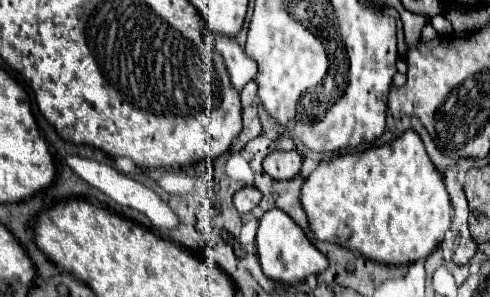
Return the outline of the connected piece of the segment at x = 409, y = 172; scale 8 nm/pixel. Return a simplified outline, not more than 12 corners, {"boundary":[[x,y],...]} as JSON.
{"boundary":[[412,130],[320,162],[316,240],[382,264],[428,258],[452,220]]}

